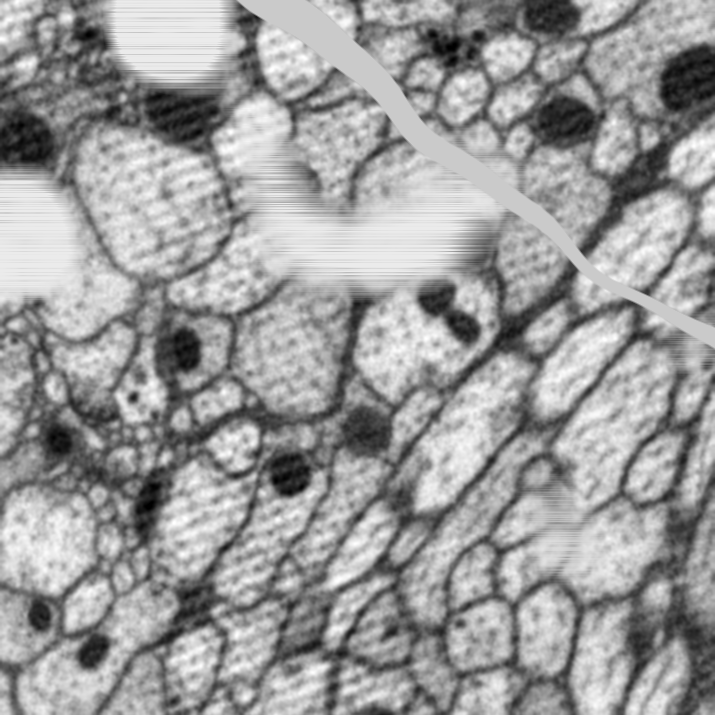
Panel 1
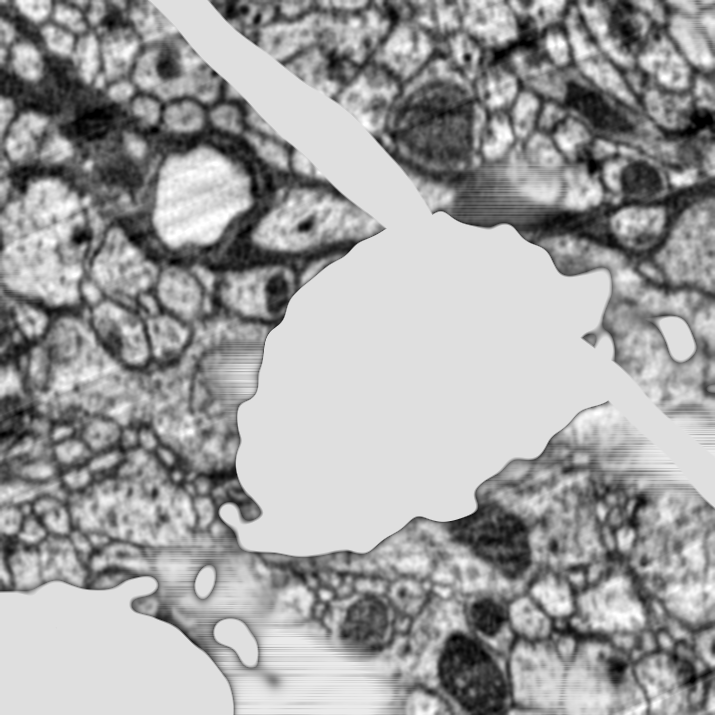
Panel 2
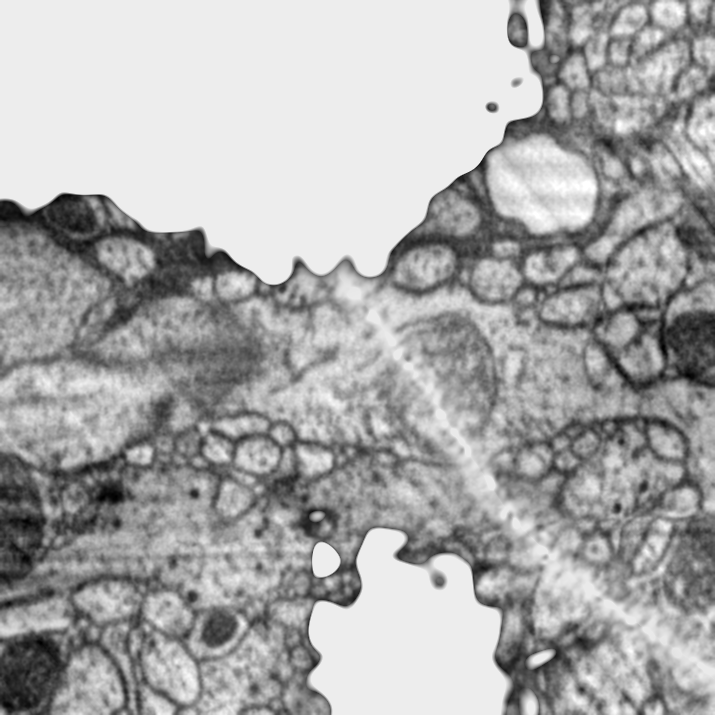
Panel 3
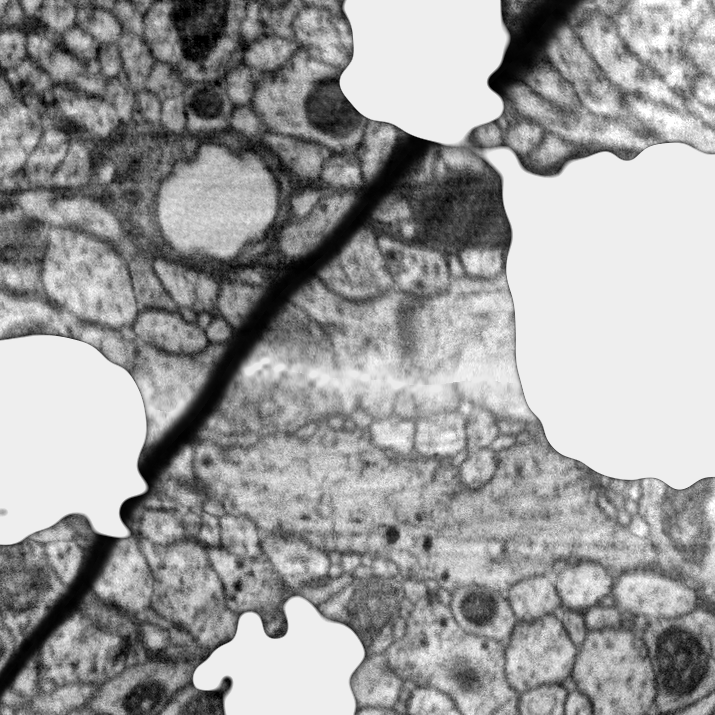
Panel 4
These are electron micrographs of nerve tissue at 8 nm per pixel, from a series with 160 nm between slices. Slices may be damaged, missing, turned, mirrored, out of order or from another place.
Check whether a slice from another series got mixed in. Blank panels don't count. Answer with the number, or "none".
1

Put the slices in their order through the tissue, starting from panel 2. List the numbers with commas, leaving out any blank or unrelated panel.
2, 4, 3

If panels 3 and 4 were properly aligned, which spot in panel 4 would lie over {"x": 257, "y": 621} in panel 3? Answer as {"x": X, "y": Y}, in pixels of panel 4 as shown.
{"x": 442, "y": 606}

